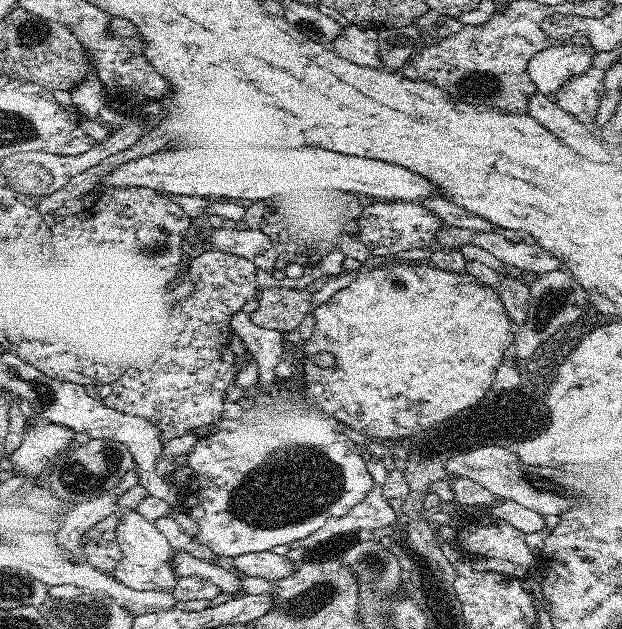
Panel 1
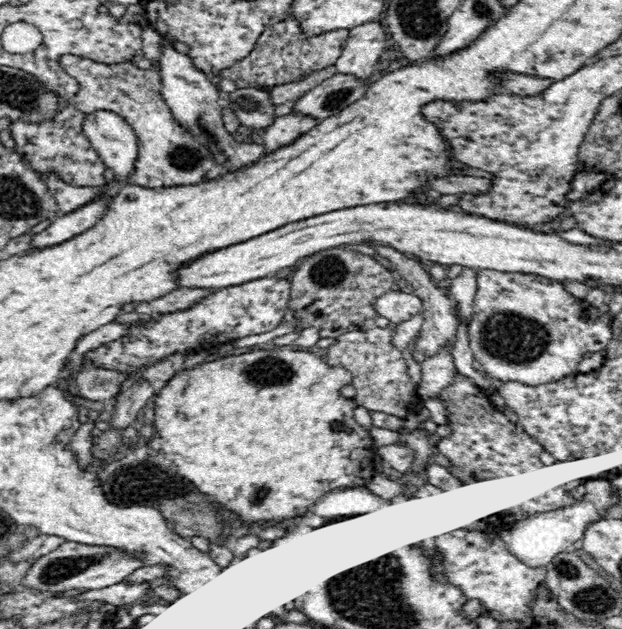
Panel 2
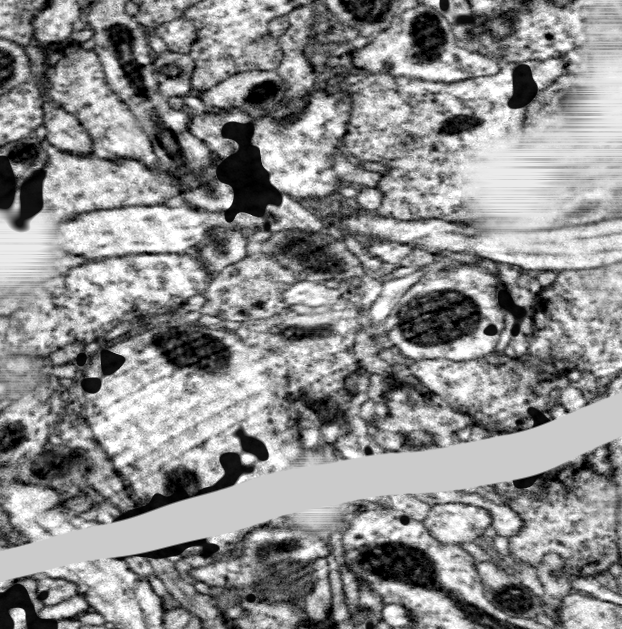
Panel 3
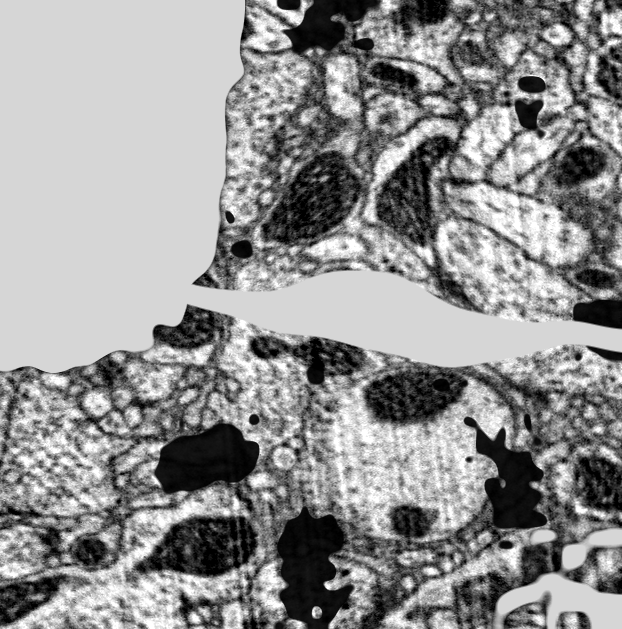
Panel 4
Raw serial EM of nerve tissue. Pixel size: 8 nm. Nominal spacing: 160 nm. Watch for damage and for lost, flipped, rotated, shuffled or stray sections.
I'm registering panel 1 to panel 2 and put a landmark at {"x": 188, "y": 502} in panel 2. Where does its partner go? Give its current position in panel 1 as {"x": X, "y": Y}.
{"x": 475, "y": 437}

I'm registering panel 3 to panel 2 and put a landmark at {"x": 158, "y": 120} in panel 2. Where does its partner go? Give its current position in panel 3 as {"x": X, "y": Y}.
{"x": 97, "y": 82}

